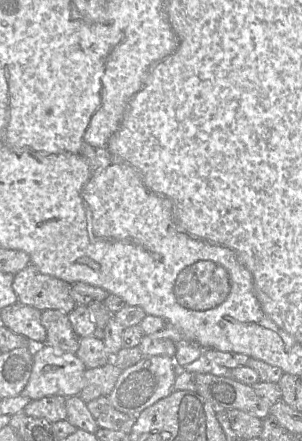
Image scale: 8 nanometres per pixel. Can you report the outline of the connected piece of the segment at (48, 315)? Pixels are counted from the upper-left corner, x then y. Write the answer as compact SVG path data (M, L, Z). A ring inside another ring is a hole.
M45 310L41 313L41 323L47 334L46 344L59 352L77 353L81 338L73 330L67 314Z

